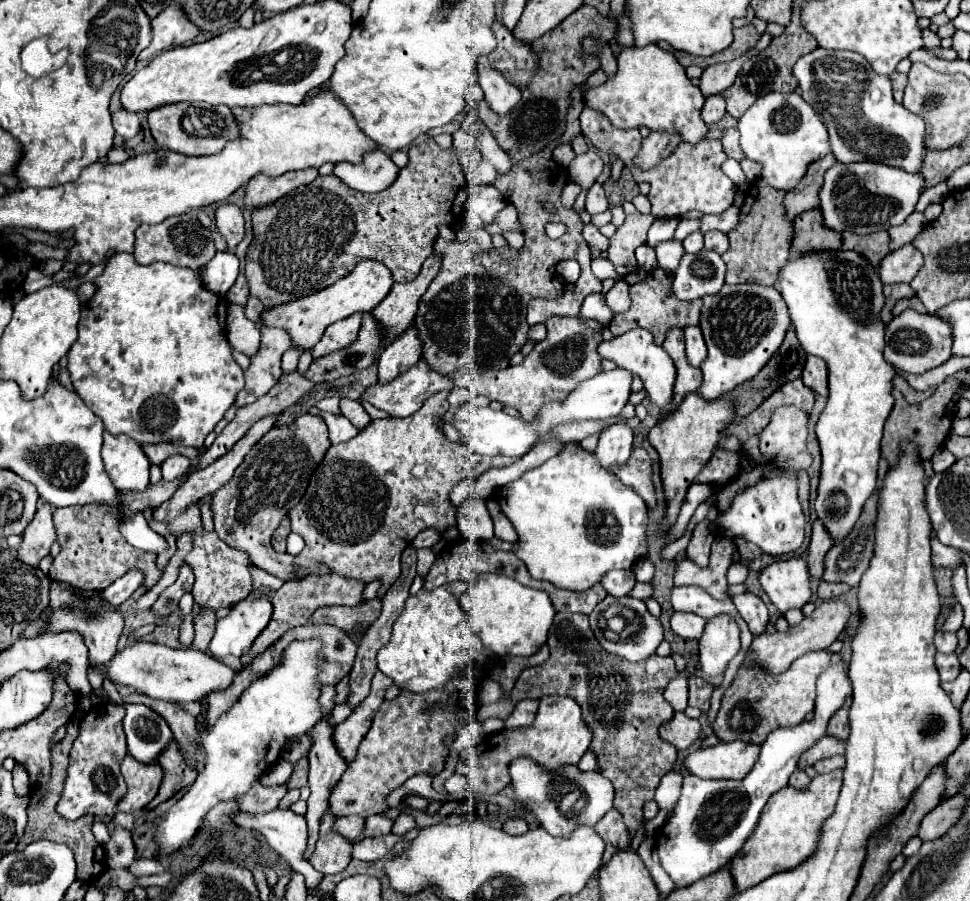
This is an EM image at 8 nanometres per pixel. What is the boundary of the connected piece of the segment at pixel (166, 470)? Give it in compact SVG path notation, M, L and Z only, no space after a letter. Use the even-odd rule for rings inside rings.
M180 454L168 456L168 458L160 464L160 468L162 468L162 478L164 478L164 480L176 480L178 476L182 476L182 474L190 468L190 460L184 458L184 456L180 456Z

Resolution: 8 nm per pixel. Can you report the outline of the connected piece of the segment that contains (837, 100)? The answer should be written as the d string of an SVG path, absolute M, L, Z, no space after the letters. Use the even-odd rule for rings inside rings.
M824 50L802 56L794 68L794 76L800 82L802 98L820 114L822 122L830 126L832 154L842 164L852 164L858 160L880 162L888 166L902 168L906 172L918 172L924 150L924 120L908 112L902 104L892 98L892 84L888 76L872 72L872 66L854 52L848 50ZM864 100L864 110L862 110ZM862 114L864 114L864 126ZM844 128L858 128L860 132L844 132Z

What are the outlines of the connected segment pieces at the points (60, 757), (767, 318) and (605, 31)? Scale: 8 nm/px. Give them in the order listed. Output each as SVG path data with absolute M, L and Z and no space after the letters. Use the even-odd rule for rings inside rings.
M74 718L68 724L68 730L66 730L64 740L52 748L52 778L46 784L37 785L32 790L34 796L29 796L28 826L26 826L24 836L18 842L18 850L22 850L26 844L30 844L30 842L34 842L38 838L48 838L52 842L62 842L76 856L76 864L78 864L76 878L90 884L94 878L98 878L104 872L104 846L98 844L98 840L94 838L94 834L90 830L94 818L80 818L80 820L74 820L72 822L72 820L64 820L60 814L56 814L56 808L54 808L56 806L56 798L60 796L60 788L64 784L64 772L68 768L68 752L72 748L72 742L78 736L78 726L80 726L80 722L78 722L78 718Z
M724 284L720 292L702 298L700 328L708 346L708 356L702 362L702 384L698 394L706 400L718 400L738 384L752 380L770 356L780 348L790 316L782 294L774 286L760 284Z
M582 6L576 12L572 12L564 22L560 22L556 28L552 28L548 34L540 36L530 48L538 56L538 72L534 74L532 82L522 88L522 100L520 108L516 106L512 112L506 116L500 116L492 112L486 100L478 104L478 114L480 118L488 124L492 130L494 138L498 140L500 148L512 158L514 164L530 158L532 154L544 150L548 144L558 140L564 134L566 128L566 114L572 104L570 92L584 84L592 72L598 70L598 58L596 56L586 56L582 52L582 38L586 36L596 36L602 38L604 42L610 42L614 36L616 24L610 18L602 18L594 8Z

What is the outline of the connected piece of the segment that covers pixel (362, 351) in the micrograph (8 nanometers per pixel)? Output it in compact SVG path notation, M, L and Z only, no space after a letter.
M364 314L358 340L338 352L312 360L304 376L316 384L330 382L340 376L350 376L356 370L368 368L372 364L372 352L378 352L378 346L380 346L380 332L376 332L372 316Z

